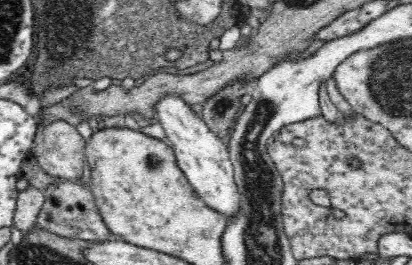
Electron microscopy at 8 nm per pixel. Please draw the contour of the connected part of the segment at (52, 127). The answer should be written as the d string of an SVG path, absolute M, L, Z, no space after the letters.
M55 120L43 130L41 168L51 176L75 180L85 168L85 138L66 120Z

